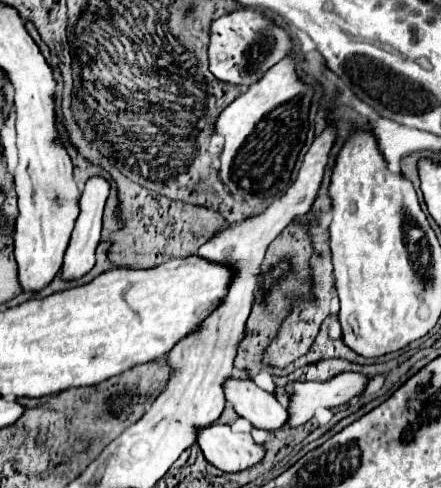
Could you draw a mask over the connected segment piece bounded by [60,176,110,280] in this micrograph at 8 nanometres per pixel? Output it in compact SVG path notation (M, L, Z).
M92 176L86 182L86 188L80 198L80 214L76 218L68 248L64 252L64 264L62 264L62 280L78 280L84 274L88 274L96 264L96 246L100 242L100 230L102 230L102 210L106 204L106 198L110 194L110 182L102 176Z

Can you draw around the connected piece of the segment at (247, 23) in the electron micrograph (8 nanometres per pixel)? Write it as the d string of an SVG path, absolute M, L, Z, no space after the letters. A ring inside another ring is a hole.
M240 8L228 16L218 18L210 28L210 72L222 82L240 84L248 88L258 82L278 60L288 54L290 36L286 30L268 20L262 12Z

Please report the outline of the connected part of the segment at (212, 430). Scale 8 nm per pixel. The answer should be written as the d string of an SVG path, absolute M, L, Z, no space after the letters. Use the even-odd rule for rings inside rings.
M210 424L198 430L196 444L206 460L224 472L238 472L262 460L264 448L250 434L234 432L230 426Z

